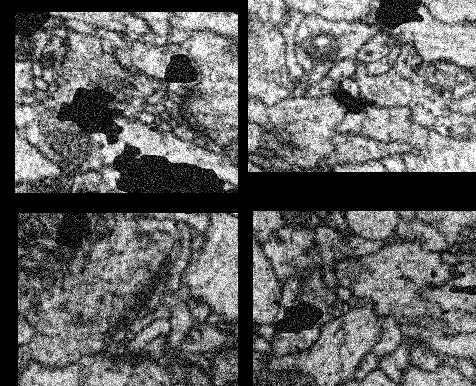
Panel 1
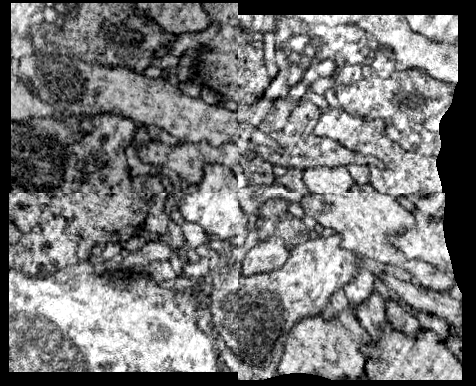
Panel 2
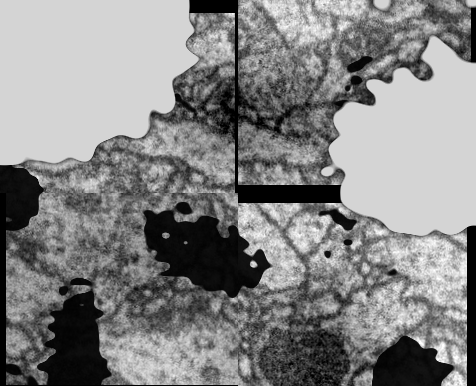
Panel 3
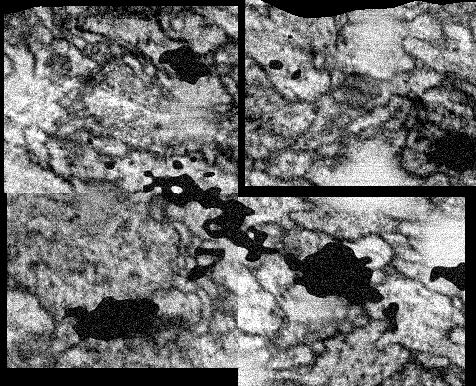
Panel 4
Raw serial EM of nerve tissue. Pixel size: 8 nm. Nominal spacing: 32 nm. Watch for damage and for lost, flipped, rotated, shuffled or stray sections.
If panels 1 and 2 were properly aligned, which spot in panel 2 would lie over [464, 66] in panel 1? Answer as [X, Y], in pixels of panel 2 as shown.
[436, 80]

